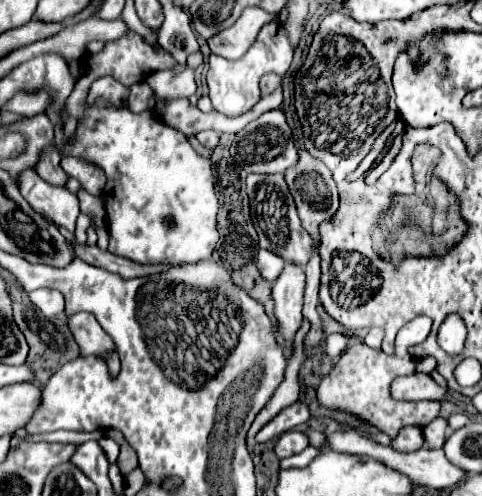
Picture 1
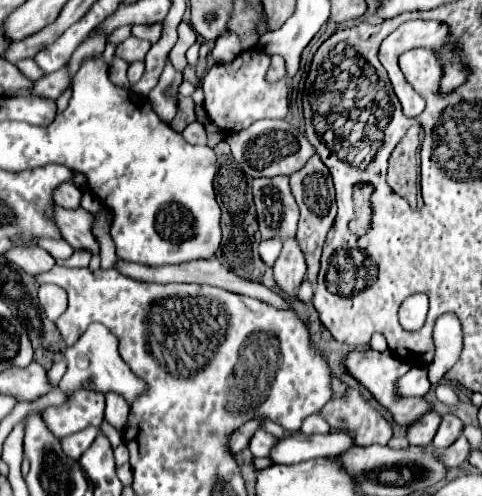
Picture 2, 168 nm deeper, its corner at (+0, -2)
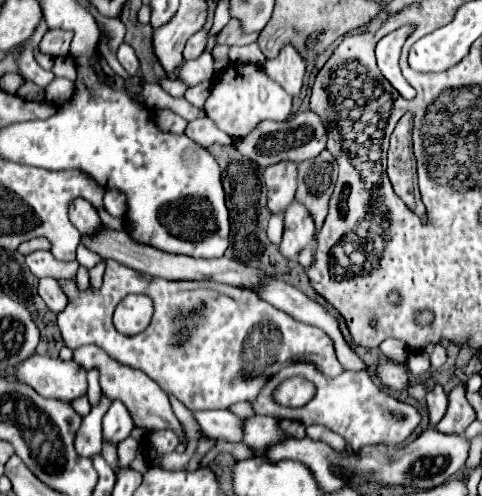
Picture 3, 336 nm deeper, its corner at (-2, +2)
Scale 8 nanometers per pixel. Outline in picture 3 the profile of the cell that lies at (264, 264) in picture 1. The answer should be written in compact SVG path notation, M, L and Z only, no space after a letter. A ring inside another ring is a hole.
M276 212L276 214L272 214L270 224L268 224L268 238L272 244L280 244L282 230L284 230L284 214Z

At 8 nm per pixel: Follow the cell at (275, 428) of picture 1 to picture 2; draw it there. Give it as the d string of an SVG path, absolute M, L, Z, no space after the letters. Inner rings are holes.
M314 412L314 414L310 414L304 422L302 422L302 428L300 428L304 434L322 434L322 432L328 432L330 430L330 426L328 426L328 422L324 422L322 418L320 418L320 414L318 412Z

